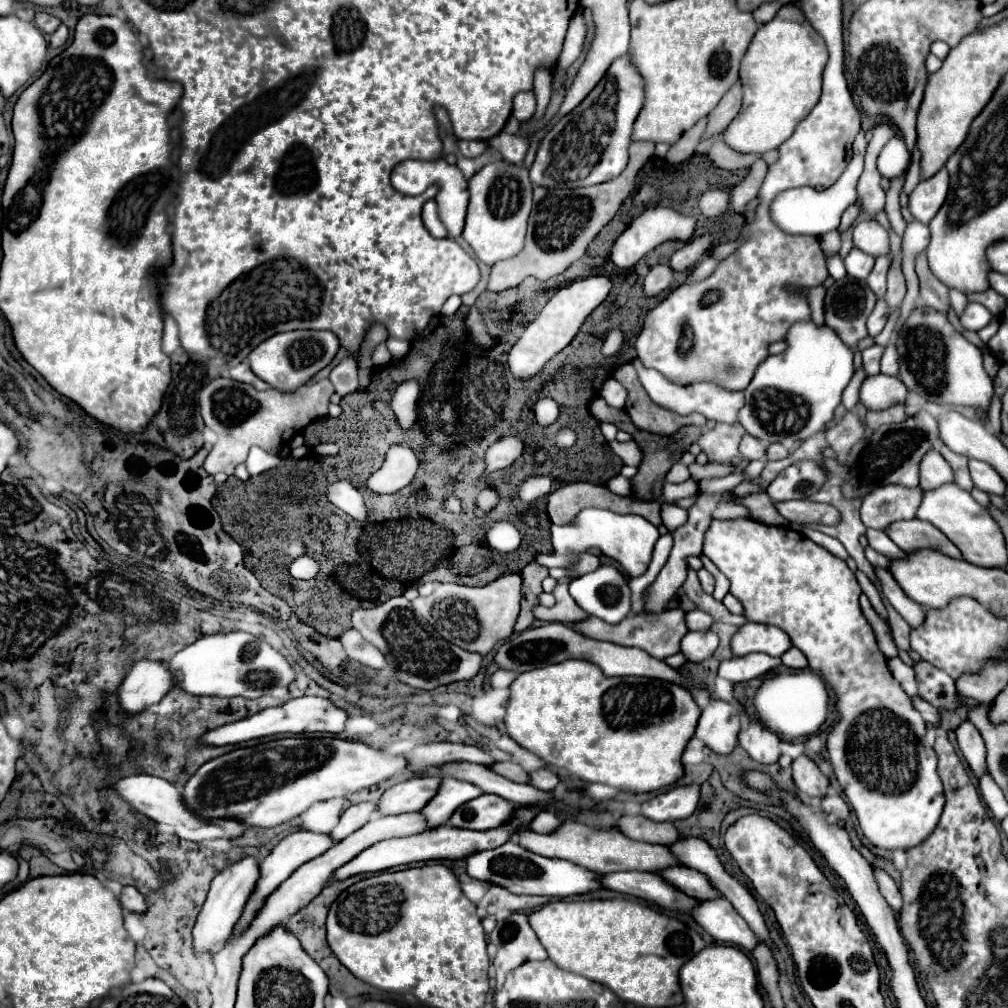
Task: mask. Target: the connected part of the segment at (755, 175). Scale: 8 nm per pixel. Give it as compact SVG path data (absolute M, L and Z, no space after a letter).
M756 159L752 165L750 165L750 171L748 175L744 177L744 181L736 183L730 191L730 205L734 207L734 211L742 211L746 207L748 201L756 199L758 195L758 189L764 181L764 175L766 175L766 161L764 159Z

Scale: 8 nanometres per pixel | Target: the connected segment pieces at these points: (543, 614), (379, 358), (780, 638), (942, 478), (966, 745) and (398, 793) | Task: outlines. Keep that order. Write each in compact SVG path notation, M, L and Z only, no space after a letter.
M560 579L554 587L554 595L556 595L556 605L552 609L538 609L534 611L536 619L542 621L558 621L558 623L578 623L588 619L588 613L582 611L576 601L570 597L568 593L568 579Z
M380 343L380 345L376 345L376 347L372 349L370 359L372 359L372 365L378 367L378 365L388 365L390 359L392 359L392 355L390 355L390 351L386 349L386 345Z
M748 621L732 637L732 651L738 657L748 653L768 653L772 657L780 657L790 647L792 643L788 635L776 625L760 625Z
M932 447L924 459L920 459L920 487L924 489L934 489L940 487L942 483L952 481L952 469L944 461L944 457Z
M962 721L954 733L956 733L958 747L960 747L964 759L968 761L968 765L976 773L976 777L980 777L986 771L986 747L984 747L984 741L982 741L978 729L970 721Z
M414 777L400 785L394 785L382 793L376 803L376 811L380 815L402 815L420 811L436 793L438 783L438 777Z

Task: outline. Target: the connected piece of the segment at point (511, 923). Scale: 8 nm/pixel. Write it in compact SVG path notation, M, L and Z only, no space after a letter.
M512 913L504 923L496 927L492 939L496 939L498 947L498 953L494 957L496 989L504 985L506 975L520 967L520 963L544 961L548 957L546 949L540 945L536 933L528 925L528 917L524 913Z

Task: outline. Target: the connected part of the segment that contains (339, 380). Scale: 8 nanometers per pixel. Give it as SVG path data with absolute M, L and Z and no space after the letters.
M360 349L348 353L330 373L332 385L336 387L336 393L342 397L356 391L358 387L358 355L360 355Z

